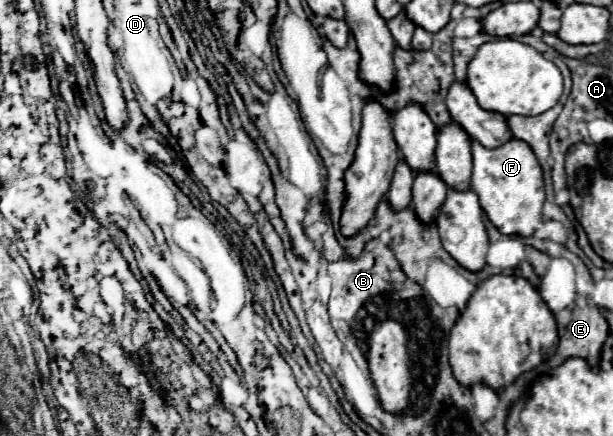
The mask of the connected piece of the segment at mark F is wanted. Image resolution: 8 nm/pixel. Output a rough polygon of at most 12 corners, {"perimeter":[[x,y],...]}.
{"perimeter":[[522,141],[472,143],[472,191],[504,235],[542,223],[544,181]]}

